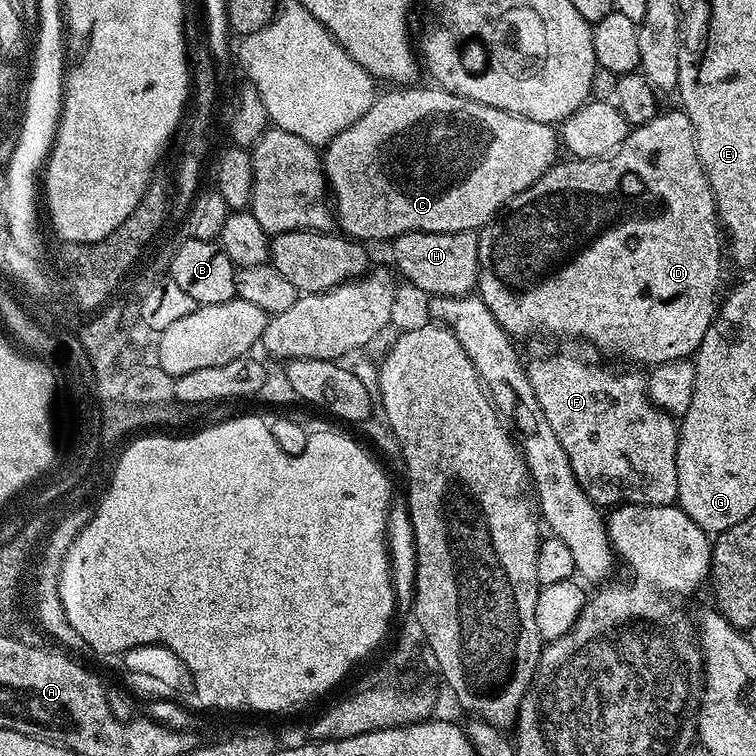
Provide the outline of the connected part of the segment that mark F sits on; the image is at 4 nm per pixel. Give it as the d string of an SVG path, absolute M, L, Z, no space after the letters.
M560 348L557 352L548 352L541 360L528 360L526 367L528 369L528 377L530 378L530 386L534 386L534 394L538 394L538 402L542 406L542 411L546 413L546 419L550 422L550 426L554 429L554 434L558 437L558 442L562 442L562 450L566 450L566 458L570 458L570 470L574 470L574 478L578 478L578 482L582 486L582 490L589 498L594 501L597 506L619 506L621 504L657 504L658 506L666 506L667 504L676 504L678 501L678 466L676 465L676 455L678 454L678 442L680 441L680 433L678 424L673 417L667 412L663 412L658 406L654 406L654 402L648 396L648 381L643 371L632 370L636 372L615 372L612 368L607 368L604 364L599 364L596 360L584 360L584 356L576 348Z

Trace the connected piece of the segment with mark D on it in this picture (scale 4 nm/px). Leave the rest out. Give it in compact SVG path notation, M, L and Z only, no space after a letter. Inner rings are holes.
M661 111L650 122L635 125L622 142L620 151L613 152L603 160L561 159L546 174L542 174L538 182L508 201L499 215L479 229L478 295L486 302L490 314L494 314L494 318L498 318L500 325L508 331L509 336L536 336L539 332L545 332L548 336L581 336L582 339L589 340L598 351L605 352L608 356L633 360L636 363L633 365L636 366L655 366L671 360L687 360L700 349L702 338L706 338L706 330L712 325L718 311L726 252L722 247L722 228L718 223L712 188L708 185L708 176L698 158L692 123L684 111L675 111Z

